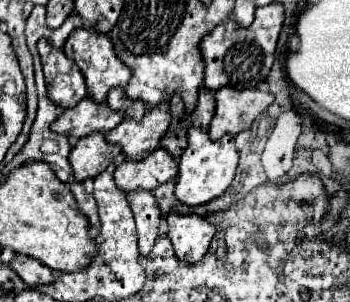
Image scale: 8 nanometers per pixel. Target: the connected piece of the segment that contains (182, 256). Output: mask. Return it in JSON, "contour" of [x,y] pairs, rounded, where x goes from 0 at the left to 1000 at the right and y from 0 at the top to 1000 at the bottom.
{"contour":[[[489,702],[477,715],[477,781],[494,801],[500,848],[523,868],[569,868],[614,781],[614,748],[563,709],[511,715]]]}

